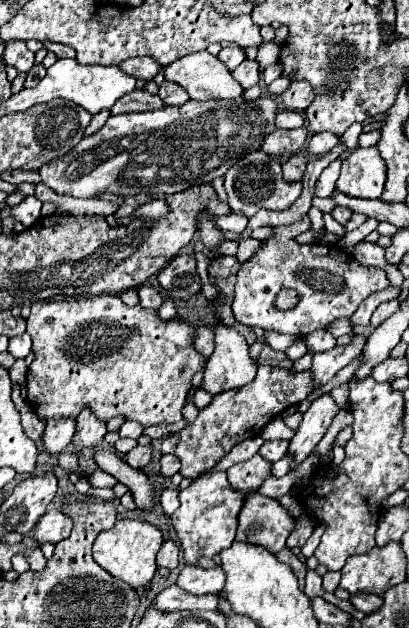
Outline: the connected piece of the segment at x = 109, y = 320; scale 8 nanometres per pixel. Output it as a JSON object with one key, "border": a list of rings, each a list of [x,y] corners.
{"border":[[[117,294],[33,302],[27,332],[33,338],[35,354],[27,370],[27,402],[45,422],[51,418],[77,418],[85,408],[101,422],[115,416],[137,420],[143,426],[179,422],[191,390],[191,378],[203,370],[203,356],[193,348],[193,324],[183,318],[163,322],[153,310],[129,308]]]}

